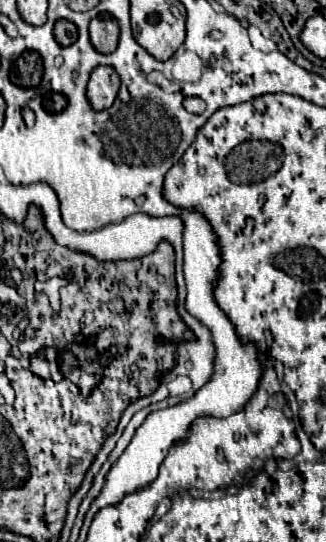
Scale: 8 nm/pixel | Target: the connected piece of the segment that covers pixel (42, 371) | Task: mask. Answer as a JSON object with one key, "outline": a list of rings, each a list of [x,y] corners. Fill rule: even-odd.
{"outline":[[[37,353],[31,358],[30,370],[43,379],[51,378],[49,364],[46,358],[41,357],[40,354]]]}

